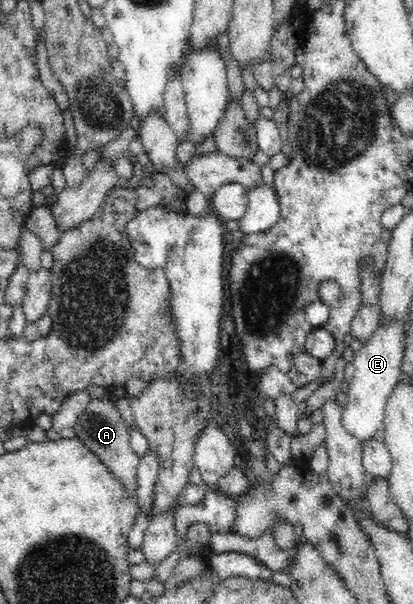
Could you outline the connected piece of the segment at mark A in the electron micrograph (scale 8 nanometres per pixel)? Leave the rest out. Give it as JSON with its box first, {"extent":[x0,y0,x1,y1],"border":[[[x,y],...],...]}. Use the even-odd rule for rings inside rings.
{"extent":[74,395,140,497],"border":[[[108,395],[101,399],[93,399],[75,423],[74,431],[76,437],[99,458],[101,463],[107,466],[115,479],[121,481],[124,491],[134,497],[137,491],[137,469],[140,458],[129,446],[130,436],[127,425],[123,422],[114,402],[115,400]]]}

